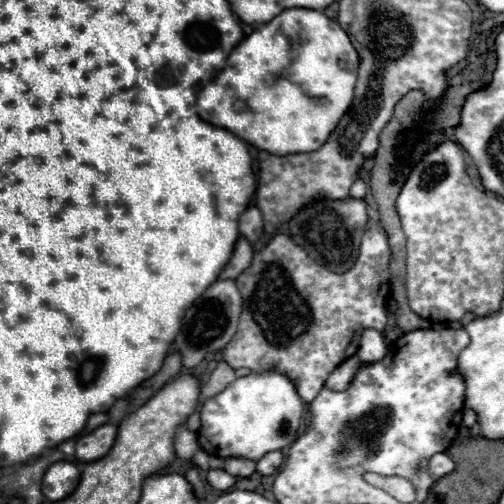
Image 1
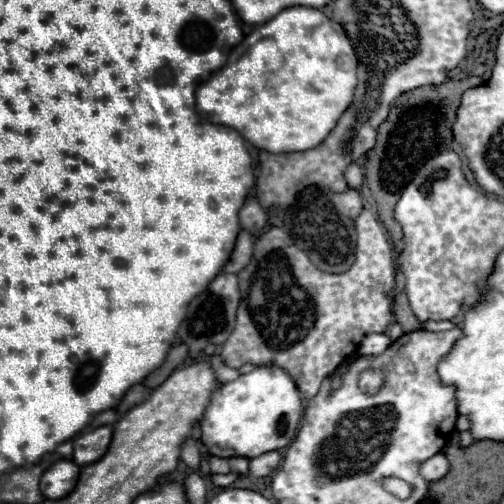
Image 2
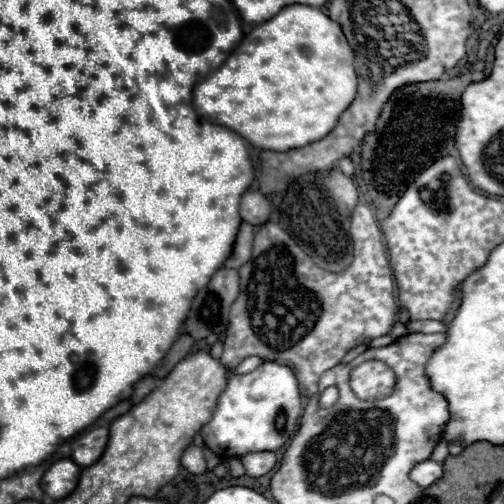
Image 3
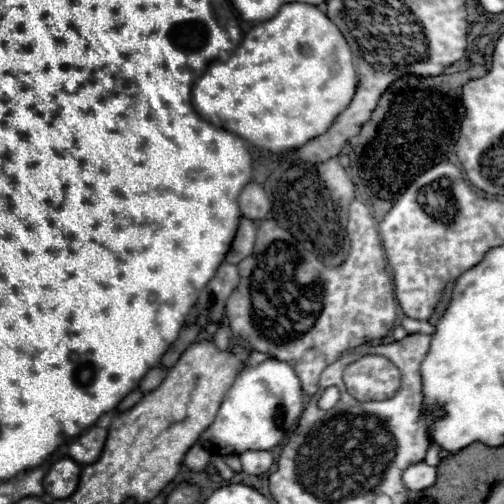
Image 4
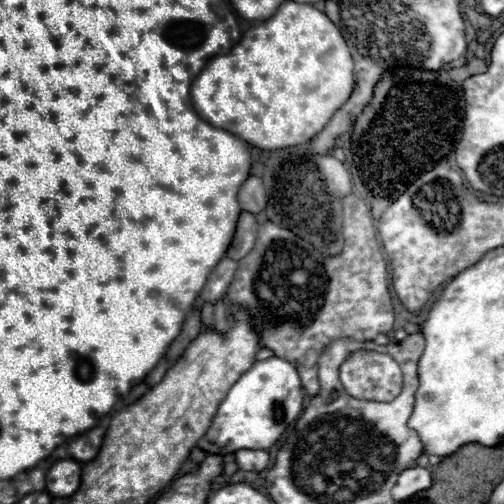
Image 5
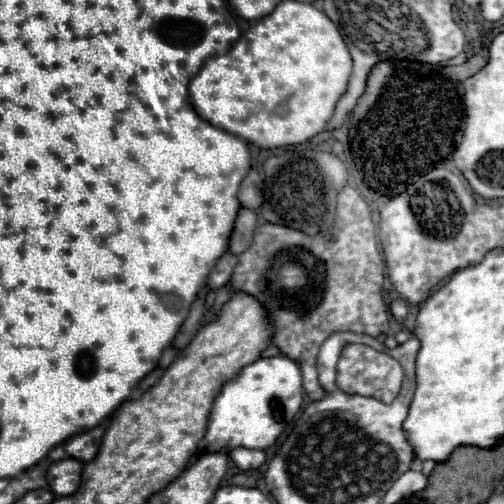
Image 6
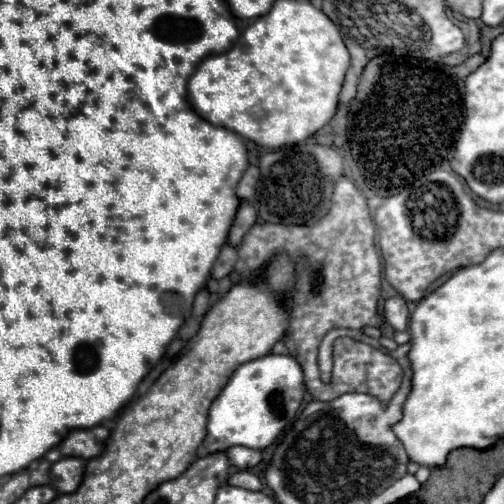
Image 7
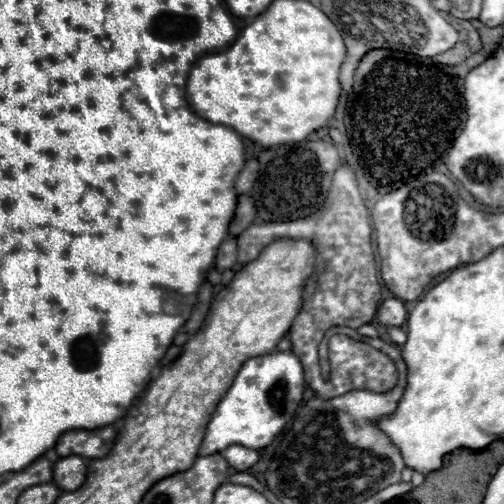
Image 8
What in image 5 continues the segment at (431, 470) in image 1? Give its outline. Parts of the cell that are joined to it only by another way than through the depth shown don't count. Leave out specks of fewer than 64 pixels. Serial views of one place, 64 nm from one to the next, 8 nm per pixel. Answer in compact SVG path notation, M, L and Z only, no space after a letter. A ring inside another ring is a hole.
M418 466L408 468L408 470L404 470L400 474L396 486L392 488L392 498L396 502L406 500L406 498L414 496L420 490L430 488L430 484L432 484L432 476L430 476L430 470L428 468L418 468Z

